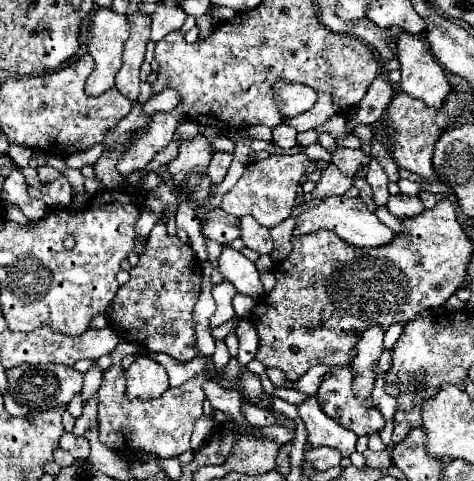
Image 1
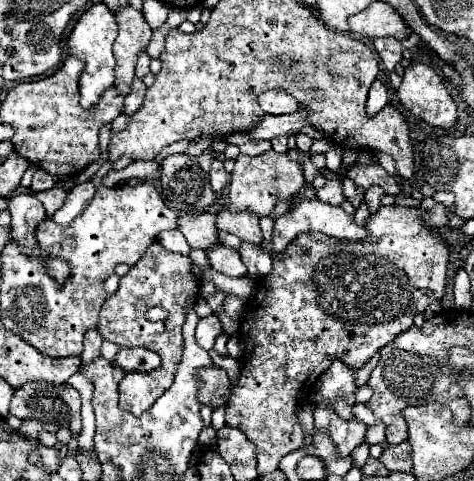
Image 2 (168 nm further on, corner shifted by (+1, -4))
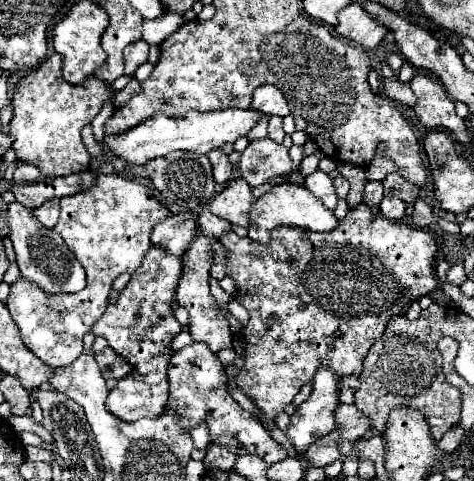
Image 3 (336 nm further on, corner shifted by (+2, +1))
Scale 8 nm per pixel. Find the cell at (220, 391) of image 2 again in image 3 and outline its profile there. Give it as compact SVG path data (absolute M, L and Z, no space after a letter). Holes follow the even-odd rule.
M193 342L183 350L175 352L169 360L169 406L177 410L181 416L181 426L185 426L187 434L205 422L209 428L211 442L221 442L221 446L229 446L233 454L245 456L255 454L263 458L267 464L281 462L289 458L287 450L277 444L271 434L263 428L263 424L249 412L245 412L227 390L227 374L217 354L213 354L203 342Z

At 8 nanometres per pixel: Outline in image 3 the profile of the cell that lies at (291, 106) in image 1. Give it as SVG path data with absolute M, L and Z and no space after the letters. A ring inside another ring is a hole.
M263 84L261 88L253 90L251 108L257 112L263 112L265 116L281 116L283 118L289 114L285 96L279 92L279 88L275 88L271 84Z

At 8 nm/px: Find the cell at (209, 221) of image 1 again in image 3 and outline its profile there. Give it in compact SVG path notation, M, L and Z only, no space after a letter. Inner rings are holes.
M171 214L163 222L159 222L151 232L151 244L153 246L165 246L169 254L183 256L183 252L189 248L193 234L197 232L197 216L195 214Z

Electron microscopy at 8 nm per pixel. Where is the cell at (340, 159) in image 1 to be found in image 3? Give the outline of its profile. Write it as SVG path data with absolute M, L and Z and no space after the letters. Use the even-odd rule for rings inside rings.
M397 172L389 174L385 180L383 180L384 195L389 198L401 198L405 200L407 206L413 206L417 196L419 196L419 188L407 180L403 180ZM387 190L387 192L385 191Z

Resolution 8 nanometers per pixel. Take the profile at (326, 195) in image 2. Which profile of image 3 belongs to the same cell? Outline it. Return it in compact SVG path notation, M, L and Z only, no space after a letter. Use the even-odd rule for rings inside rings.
M315 172L315 174L311 174L311 176L307 176L305 178L305 184L303 184L309 192L313 192L321 202L323 202L323 206L327 208L327 210L335 210L337 208L337 194L335 194L335 188L333 188L333 182L331 182L331 178L327 176L327 174L323 174L323 172Z

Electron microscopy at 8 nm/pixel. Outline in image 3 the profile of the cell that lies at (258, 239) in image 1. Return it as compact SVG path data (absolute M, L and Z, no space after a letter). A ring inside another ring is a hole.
M235 178L229 182L225 190L221 190L209 204L211 212L219 218L239 224L243 228L249 228L249 210L253 206L255 198L251 194L251 186L245 182L245 178Z

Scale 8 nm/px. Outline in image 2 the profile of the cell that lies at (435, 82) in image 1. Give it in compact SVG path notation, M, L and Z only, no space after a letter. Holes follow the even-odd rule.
M412 63L406 67L398 87L400 103L422 117L432 127L456 127L456 103L452 101L440 75L426 63Z

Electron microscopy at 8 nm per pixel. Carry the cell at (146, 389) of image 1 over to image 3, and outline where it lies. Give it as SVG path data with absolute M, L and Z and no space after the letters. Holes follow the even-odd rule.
M151 246L141 266L131 274L129 284L119 294L119 300L107 306L105 314L91 330L97 336L105 336L109 346L133 367L132 373L120 379L115 390L107 396L107 410L111 410L117 418L123 418L123 422L133 422L145 416L161 416L161 410L167 406L167 364L171 358L169 344L181 330L181 324L171 314L169 306L175 300L179 276L181 260L167 254L167 250L159 246Z

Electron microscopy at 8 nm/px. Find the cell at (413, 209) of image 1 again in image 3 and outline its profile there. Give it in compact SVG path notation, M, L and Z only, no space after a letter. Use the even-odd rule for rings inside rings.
M383 198L379 208L381 208L381 214L389 220L401 220L405 216L405 202L399 198Z

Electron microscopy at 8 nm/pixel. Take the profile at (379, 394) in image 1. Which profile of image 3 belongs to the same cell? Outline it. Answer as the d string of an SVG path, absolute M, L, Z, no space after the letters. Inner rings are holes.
M341 404L337 408L337 428L341 430L341 440L357 440L369 430L369 418L359 414L355 406L351 404Z

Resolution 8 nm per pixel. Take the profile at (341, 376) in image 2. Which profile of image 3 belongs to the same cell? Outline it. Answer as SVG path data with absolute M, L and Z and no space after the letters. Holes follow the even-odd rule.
M319 368L309 400L295 406L295 414L289 418L285 436L297 454L303 454L317 438L337 428L333 418L335 408L339 406L337 382L337 376L329 368Z

